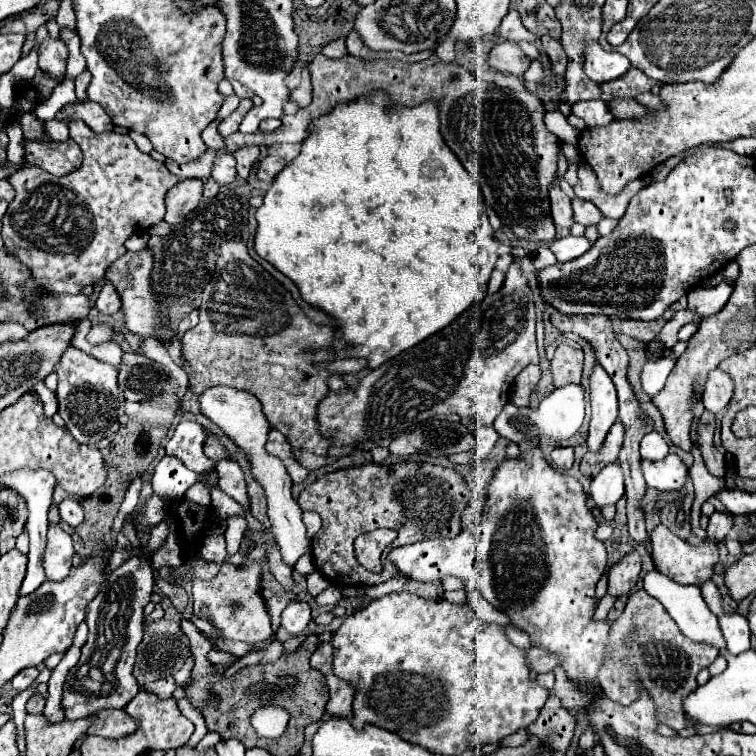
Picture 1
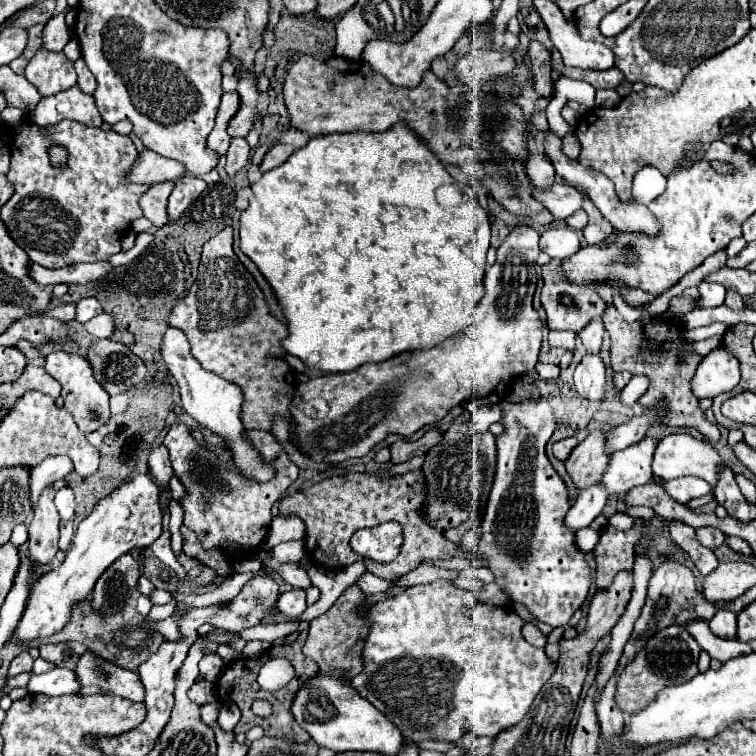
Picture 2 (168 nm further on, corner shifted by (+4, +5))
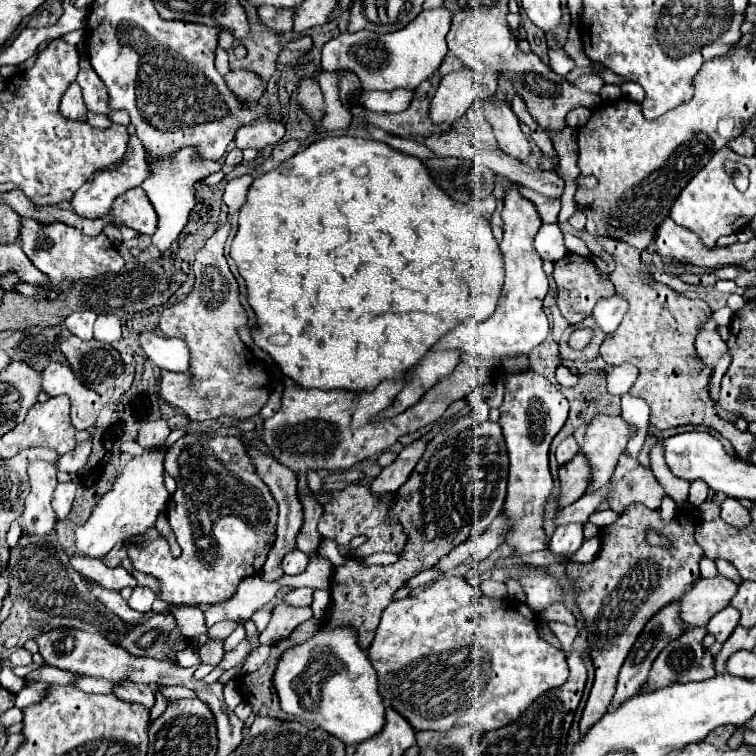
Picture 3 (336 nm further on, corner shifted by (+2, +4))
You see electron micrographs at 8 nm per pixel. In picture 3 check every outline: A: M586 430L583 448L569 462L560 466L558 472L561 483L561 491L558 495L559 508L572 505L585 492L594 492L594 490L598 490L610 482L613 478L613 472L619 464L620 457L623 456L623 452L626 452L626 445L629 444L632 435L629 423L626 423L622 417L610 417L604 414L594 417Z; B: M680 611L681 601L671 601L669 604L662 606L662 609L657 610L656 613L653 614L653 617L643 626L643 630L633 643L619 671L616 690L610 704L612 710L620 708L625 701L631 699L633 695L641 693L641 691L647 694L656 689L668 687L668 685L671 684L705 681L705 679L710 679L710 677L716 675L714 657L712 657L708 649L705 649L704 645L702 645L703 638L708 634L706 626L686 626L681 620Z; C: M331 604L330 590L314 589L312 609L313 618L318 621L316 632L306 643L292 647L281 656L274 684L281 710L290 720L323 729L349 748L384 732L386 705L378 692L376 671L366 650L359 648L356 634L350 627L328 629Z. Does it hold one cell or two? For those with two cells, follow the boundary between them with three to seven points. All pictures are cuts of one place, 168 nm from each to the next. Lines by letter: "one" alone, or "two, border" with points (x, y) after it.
A: two, border (579, 452), (586, 456), (592, 471), (592, 479), (587, 487), (588, 491)
B: two, border (688, 628), (673, 637), (658, 652), (641, 685), (642, 691)
C: one

